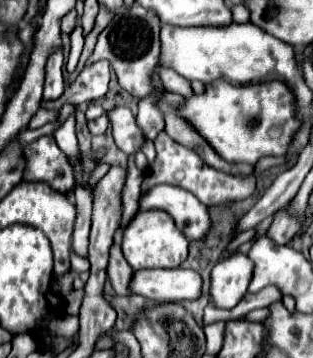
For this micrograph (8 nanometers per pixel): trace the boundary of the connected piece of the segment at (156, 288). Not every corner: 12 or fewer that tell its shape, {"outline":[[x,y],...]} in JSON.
{"outline":[[193,269],[135,271],[131,291],[147,299],[195,301]]}

